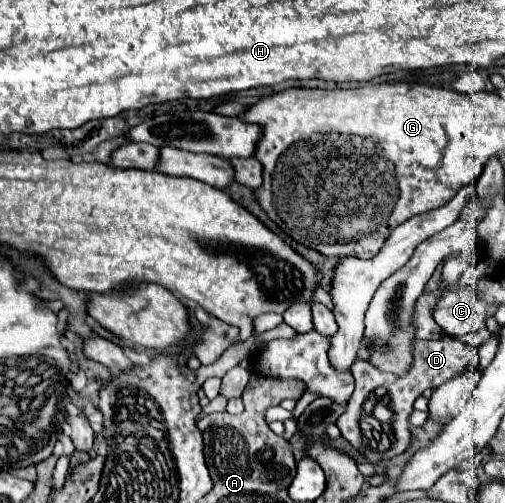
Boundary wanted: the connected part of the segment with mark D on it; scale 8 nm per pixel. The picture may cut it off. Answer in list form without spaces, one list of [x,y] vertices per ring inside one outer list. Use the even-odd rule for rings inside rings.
[[[443,336],[443,338],[439,338],[439,340],[417,340],[413,354],[415,354],[415,364],[411,366],[411,370],[409,370],[407,376],[403,376],[403,378],[395,378],[395,376],[391,376],[391,374],[383,374],[383,372],[375,370],[375,366],[363,362],[363,360],[357,360],[355,366],[351,368],[351,374],[353,374],[353,378],[355,378],[355,392],[353,392],[353,396],[349,398],[345,412],[343,412],[341,418],[337,420],[337,428],[341,430],[341,436],[343,436],[355,450],[359,450],[369,462],[373,462],[373,464],[377,464],[377,462],[387,462],[387,460],[403,454],[403,452],[409,448],[409,444],[411,444],[409,414],[413,412],[413,402],[415,402],[427,388],[435,390],[435,388],[439,388],[443,382],[453,380],[455,376],[463,374],[465,370],[469,370],[471,366],[477,364],[477,352],[475,352],[469,344],[465,344],[465,342],[461,342],[461,340],[455,340],[455,338],[451,338],[451,336]],[[377,386],[387,388],[389,408],[395,412],[395,416],[393,416],[393,440],[391,440],[391,446],[389,446],[387,450],[383,450],[383,452],[373,452],[371,448],[367,448],[367,446],[363,444],[361,428],[359,428],[359,420],[361,420],[361,414],[363,414],[363,402],[367,400],[369,392],[373,392]]]

